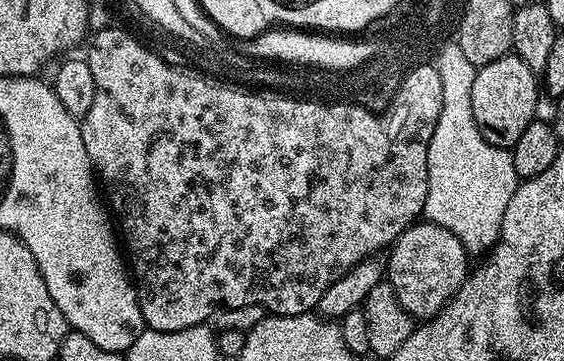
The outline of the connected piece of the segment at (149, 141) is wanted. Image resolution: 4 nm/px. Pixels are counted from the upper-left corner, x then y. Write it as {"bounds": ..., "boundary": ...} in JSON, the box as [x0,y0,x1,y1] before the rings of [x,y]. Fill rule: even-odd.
{"bounds":[80,27,444,331],"boundary":[[[107,27],[97,30],[93,36],[89,38],[90,54],[85,54],[84,59],[92,67],[96,95],[88,115],[80,121],[82,138],[128,254],[128,265],[132,270],[134,288],[138,290],[145,328],[156,331],[191,329],[193,325],[206,323],[217,309],[252,304],[264,307],[267,314],[279,317],[317,310],[320,295],[324,295],[336,279],[360,262],[378,255],[381,249],[382,252],[389,250],[394,240],[423,216],[424,203],[428,199],[428,143],[432,139],[432,131],[436,131],[436,119],[440,119],[440,107],[444,104],[440,71],[434,63],[417,64],[400,83],[390,105],[382,112],[371,112],[358,104],[320,106],[318,103],[299,101],[294,95],[279,95],[273,91],[249,93],[249,88],[215,79],[202,71],[197,73],[194,69],[181,69],[157,57],[148,46],[141,45],[132,34],[122,29]]]}

